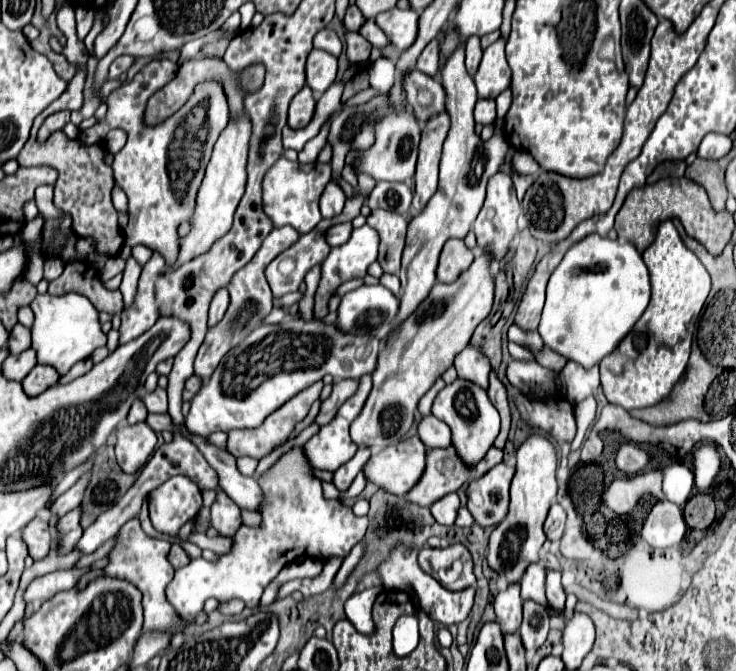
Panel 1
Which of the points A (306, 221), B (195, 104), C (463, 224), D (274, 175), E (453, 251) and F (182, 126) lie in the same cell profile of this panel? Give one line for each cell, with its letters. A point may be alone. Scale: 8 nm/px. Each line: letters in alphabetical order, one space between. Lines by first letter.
A D
B F
C
E

